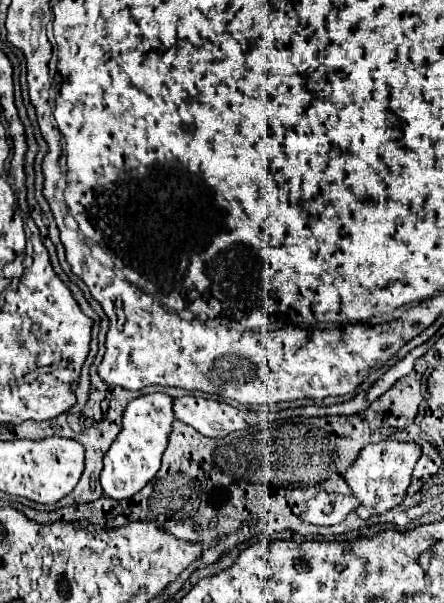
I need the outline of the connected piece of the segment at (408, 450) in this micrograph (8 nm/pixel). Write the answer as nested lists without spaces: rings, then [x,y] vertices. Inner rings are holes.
[[[388,440],[388,442],[370,444],[360,452],[356,462],[346,472],[346,484],[350,486],[354,496],[360,500],[360,508],[356,510],[356,514],[362,520],[384,514],[404,500],[406,490],[410,486],[414,464],[420,458],[420,450],[422,448],[414,442],[390,442]]]

